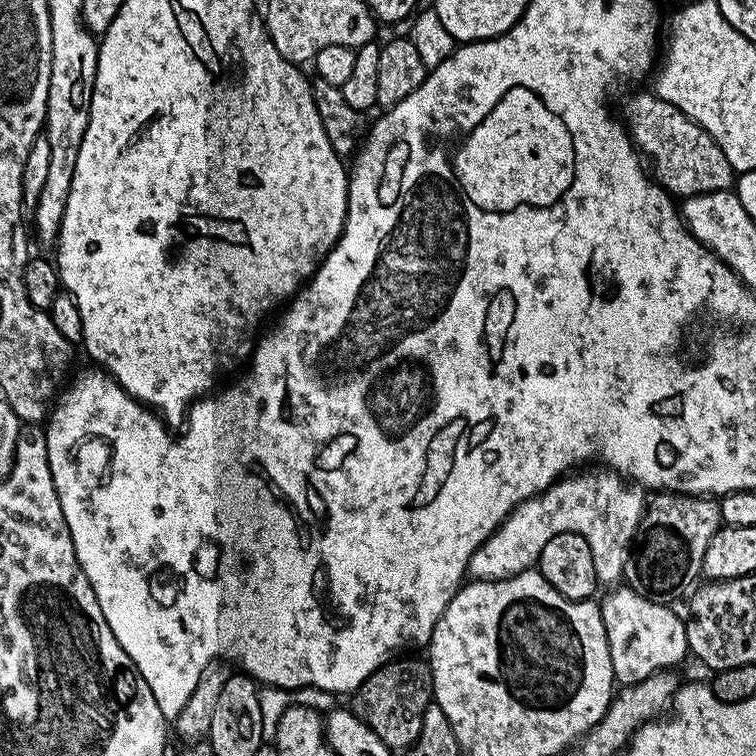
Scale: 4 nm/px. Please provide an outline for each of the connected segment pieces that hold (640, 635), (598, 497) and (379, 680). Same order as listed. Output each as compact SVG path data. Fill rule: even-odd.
M627 586L605 592L608 593L598 607L610 646L612 674L621 685L637 684L655 672L675 669L675 664L689 655L685 621L681 617L679 620L667 603L646 598Z
M600 466L597 472L584 471L588 470L573 471L551 484L544 492L517 504L515 510L492 533L491 538L470 558L467 575L477 580L507 580L509 576L529 571L539 561L542 546L546 546L550 538L563 532L576 532L586 538L590 554L594 554L597 581L601 585L608 584L604 586L619 585L624 580L624 567L632 550L632 539L636 537L640 520L646 511L646 496L643 496L645 493L635 483L629 482L615 470Z
M404 658L389 659L387 664L383 664L381 668L374 670L374 674L370 674L370 678L366 678L366 682L362 682L362 686L358 686L350 696L350 700L352 700L350 711L359 720L366 722L366 726L370 726L370 730L374 730L374 734L378 734L382 743L393 750L412 747L412 743L415 742L422 730L422 718L426 714L429 704L433 703L434 700L432 695L432 666L427 659L400 659Z

